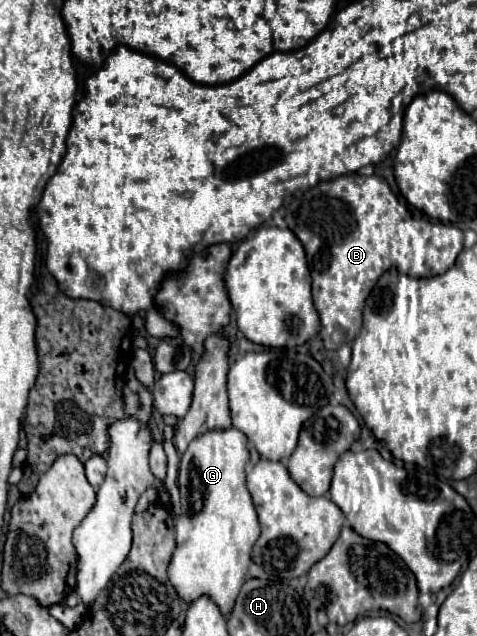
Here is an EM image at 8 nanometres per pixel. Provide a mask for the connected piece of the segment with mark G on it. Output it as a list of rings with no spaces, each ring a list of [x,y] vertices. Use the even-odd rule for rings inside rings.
[[[236,428],[202,434],[196,440],[192,440],[188,450],[182,454],[180,472],[178,472],[182,516],[176,522],[176,550],[168,566],[168,576],[178,596],[184,602],[192,604],[194,600],[198,600],[198,596],[210,596],[210,600],[214,600],[214,604],[220,608],[224,618],[228,618],[234,608],[234,600],[244,584],[248,566],[252,562],[250,558],[252,546],[260,536],[260,524],[258,524],[256,510],[252,506],[252,498],[248,494],[246,478],[244,478],[246,476],[244,470],[250,460],[246,444],[248,444],[248,438]]]

